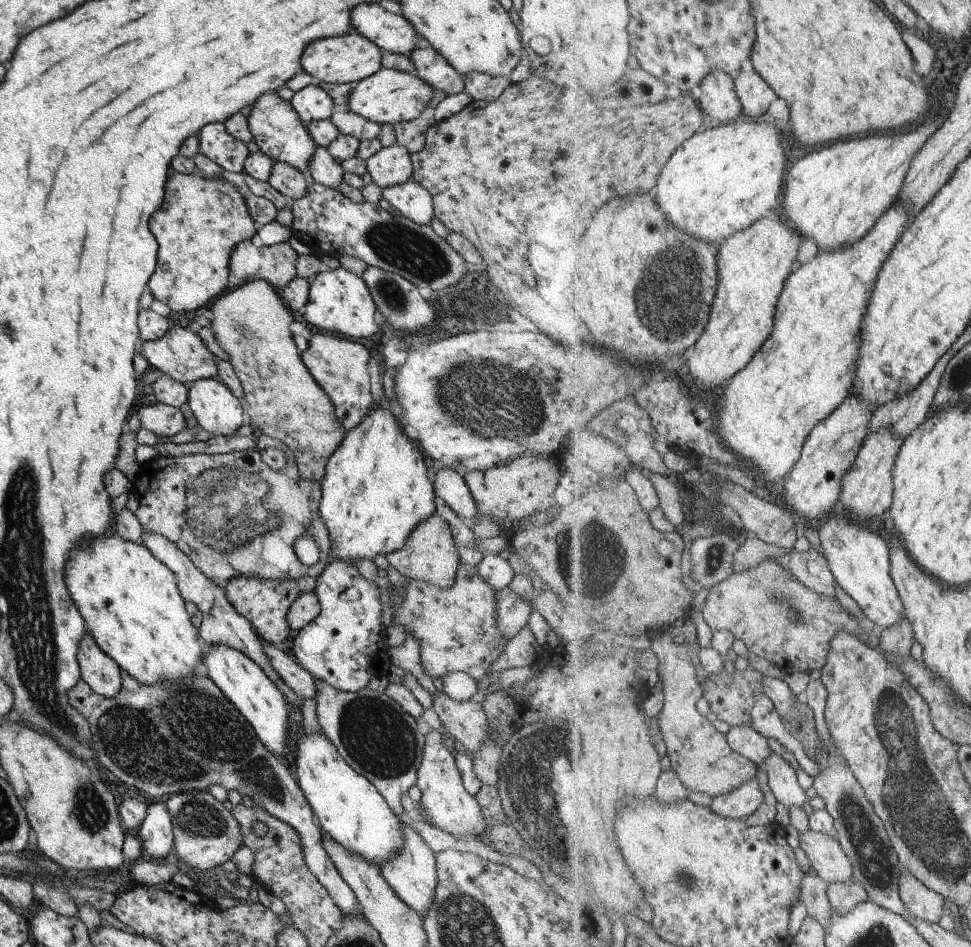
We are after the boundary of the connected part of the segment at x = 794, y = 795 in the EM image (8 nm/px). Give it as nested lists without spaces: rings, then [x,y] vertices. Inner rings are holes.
[[[773,750],[764,767],[769,774],[769,785],[779,803],[783,804],[788,811],[795,810],[795,808],[808,809],[807,792],[799,784],[795,767],[791,766],[782,754]]]

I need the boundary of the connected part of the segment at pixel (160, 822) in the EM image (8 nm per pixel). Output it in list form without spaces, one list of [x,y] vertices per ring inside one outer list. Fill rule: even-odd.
[[[161,802],[149,804],[145,818],[137,830],[143,840],[141,850],[153,861],[172,861],[172,832],[171,818],[167,808]]]

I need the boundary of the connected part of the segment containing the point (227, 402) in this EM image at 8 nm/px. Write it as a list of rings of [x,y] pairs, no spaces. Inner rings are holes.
[[[214,378],[191,383],[186,403],[197,425],[212,435],[233,436],[246,422],[241,399]]]

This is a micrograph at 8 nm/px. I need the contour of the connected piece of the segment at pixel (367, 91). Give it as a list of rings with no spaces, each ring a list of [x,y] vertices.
[[[381,67],[375,74],[363,78],[356,84],[349,92],[345,108],[377,125],[395,125],[402,121],[417,119],[427,108],[433,92],[433,88],[429,88],[429,84],[425,84],[417,75]]]

